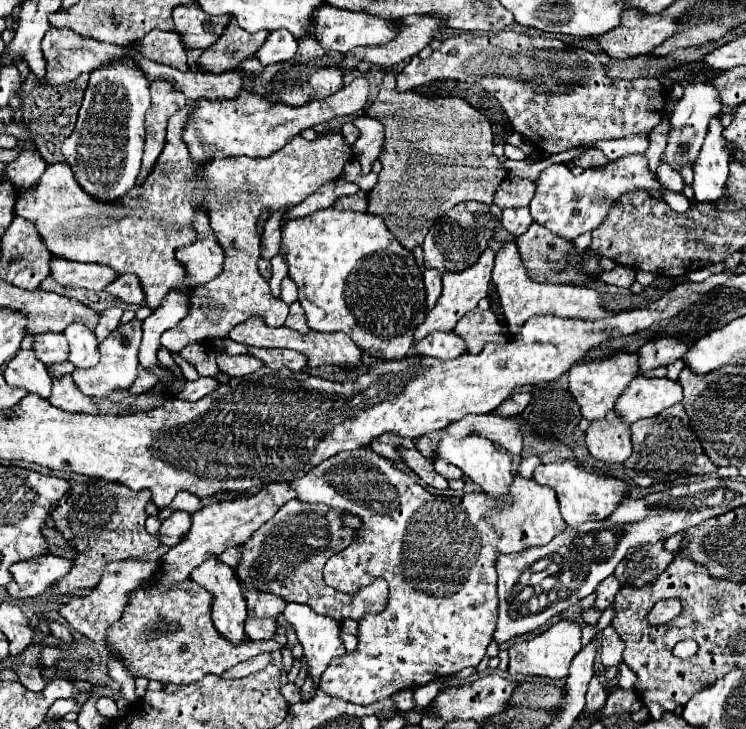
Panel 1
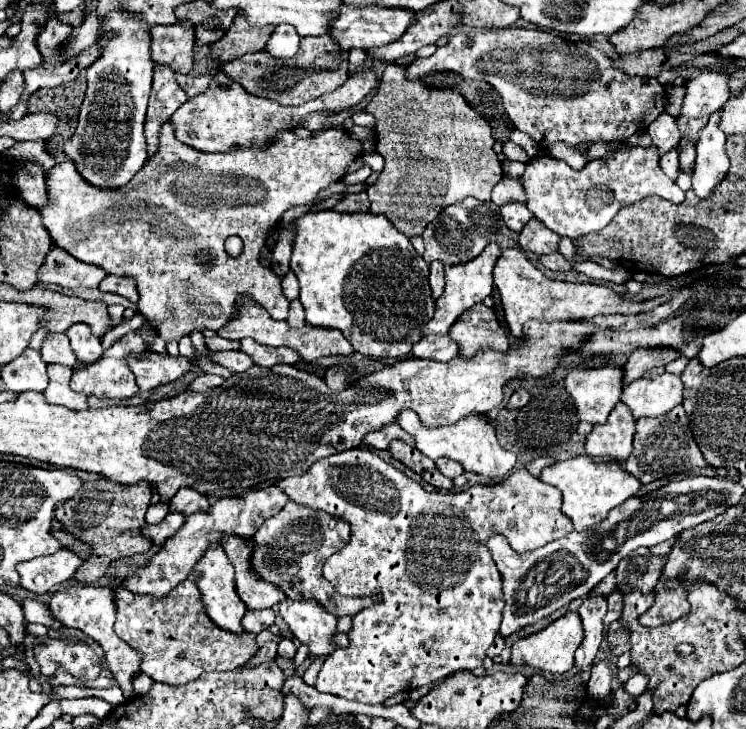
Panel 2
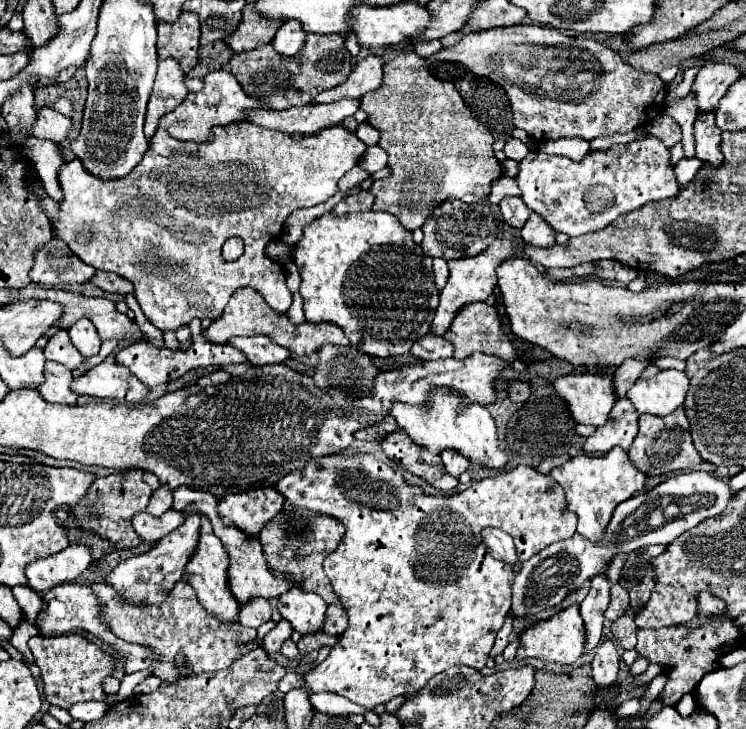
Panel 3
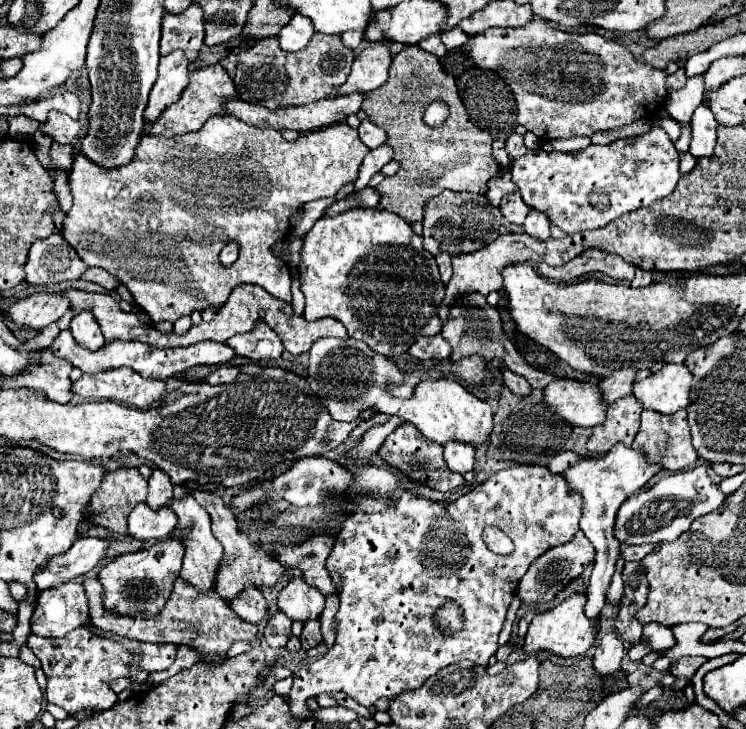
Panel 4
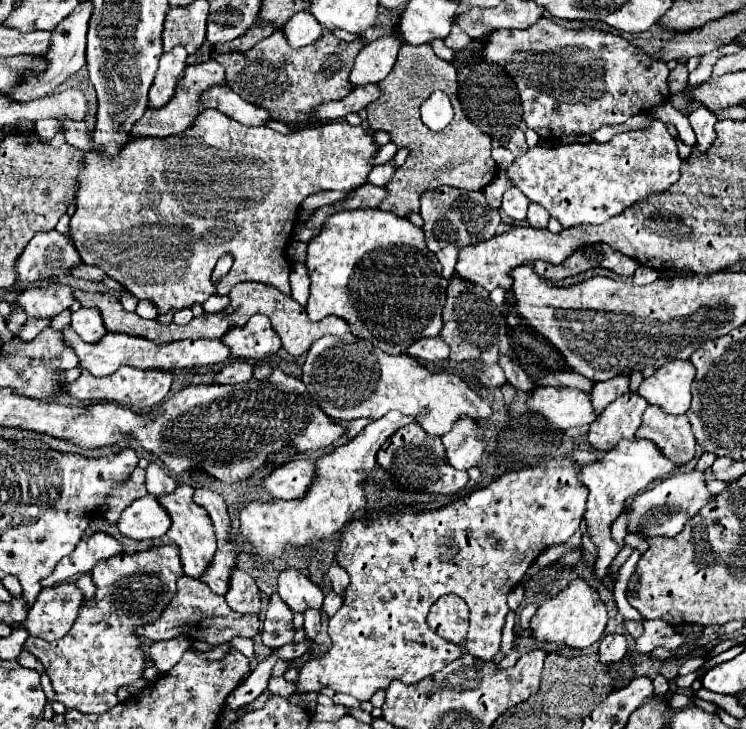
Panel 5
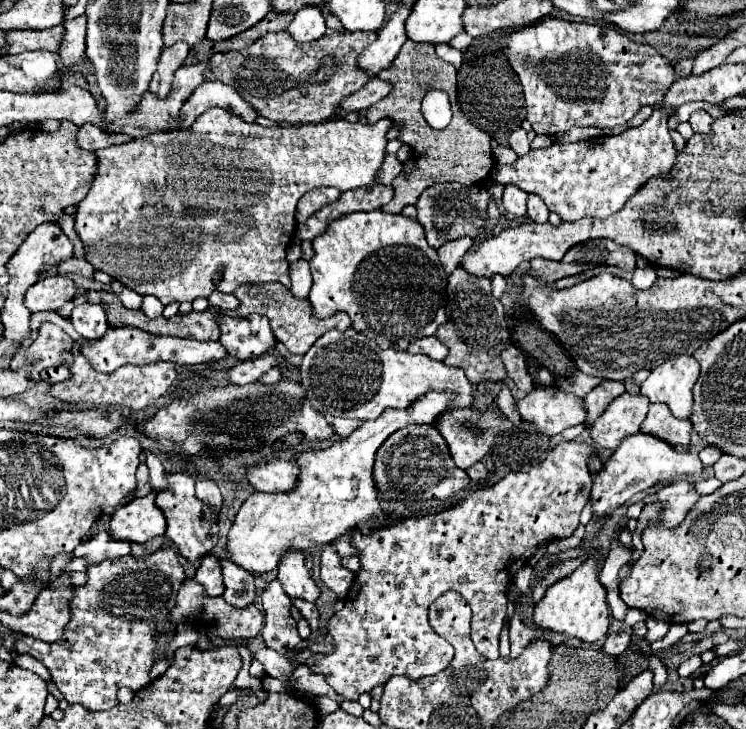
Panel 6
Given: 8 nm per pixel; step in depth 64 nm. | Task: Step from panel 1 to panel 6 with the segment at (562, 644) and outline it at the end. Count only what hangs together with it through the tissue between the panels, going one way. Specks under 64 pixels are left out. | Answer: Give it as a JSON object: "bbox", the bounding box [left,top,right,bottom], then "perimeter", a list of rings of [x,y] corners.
{"bbox":[534,554,610,642],"perimeter":[[[592,554],[578,570],[558,580],[556,584],[552,584],[546,590],[544,598],[534,608],[534,624],[542,628],[550,628],[554,632],[566,632],[570,636],[578,636],[584,642],[602,640],[608,632],[610,608],[606,602],[606,588],[598,578],[600,562],[602,562],[602,556]]]}

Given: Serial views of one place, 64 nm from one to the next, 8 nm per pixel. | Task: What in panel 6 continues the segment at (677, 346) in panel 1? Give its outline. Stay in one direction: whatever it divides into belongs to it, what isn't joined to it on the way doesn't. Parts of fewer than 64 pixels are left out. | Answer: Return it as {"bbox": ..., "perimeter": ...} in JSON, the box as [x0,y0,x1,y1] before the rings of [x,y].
{"bbox":[584,382,624,428],"perimeter":[[[602,382],[600,386],[596,386],[586,398],[584,398],[584,410],[588,412],[584,426],[590,428],[594,424],[594,420],[606,410],[606,406],[618,398],[624,392],[624,382]]]}

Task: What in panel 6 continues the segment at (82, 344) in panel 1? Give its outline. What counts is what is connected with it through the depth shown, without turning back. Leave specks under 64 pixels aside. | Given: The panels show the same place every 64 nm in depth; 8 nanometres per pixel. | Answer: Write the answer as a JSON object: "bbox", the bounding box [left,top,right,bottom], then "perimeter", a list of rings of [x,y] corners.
{"bbox":[70,302,108,340],"perimeter":[[[90,302],[78,304],[72,310],[70,322],[76,328],[76,332],[88,340],[96,340],[108,330],[108,320],[104,320],[104,308]]]}

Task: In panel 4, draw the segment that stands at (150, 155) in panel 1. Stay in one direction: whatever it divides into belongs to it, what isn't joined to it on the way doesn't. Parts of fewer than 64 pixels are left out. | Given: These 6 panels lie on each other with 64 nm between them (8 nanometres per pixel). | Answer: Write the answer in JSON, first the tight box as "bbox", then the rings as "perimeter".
{"bbox":[144,52,188,120],"perimeter":[[[172,52],[160,58],[158,80],[150,92],[150,102],[144,112],[144,120],[156,120],[158,114],[174,104],[188,84],[188,60],[182,52]]]}

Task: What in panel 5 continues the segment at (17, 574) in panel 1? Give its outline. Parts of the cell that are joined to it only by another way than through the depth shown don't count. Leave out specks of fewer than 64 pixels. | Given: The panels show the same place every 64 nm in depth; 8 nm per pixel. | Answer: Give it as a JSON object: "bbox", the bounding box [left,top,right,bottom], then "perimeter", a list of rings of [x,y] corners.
{"bbox":[42,532,124,586],"perimeter":[[[96,532],[88,540],[80,540],[76,550],[70,556],[64,556],[54,568],[54,572],[42,580],[42,586],[54,586],[54,582],[68,580],[76,574],[86,574],[94,564],[98,564],[104,558],[112,558],[124,552],[124,546],[114,536],[108,536],[104,532]]]}

